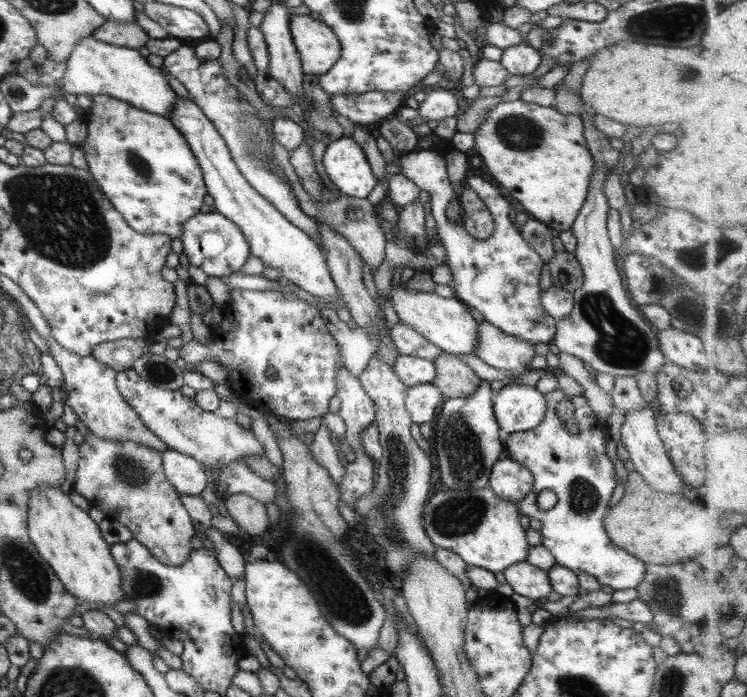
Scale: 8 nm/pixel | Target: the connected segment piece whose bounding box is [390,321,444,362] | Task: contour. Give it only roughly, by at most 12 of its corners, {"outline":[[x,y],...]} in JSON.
{"outline":[[401,321],[391,326],[402,355],[433,362],[442,349]]}

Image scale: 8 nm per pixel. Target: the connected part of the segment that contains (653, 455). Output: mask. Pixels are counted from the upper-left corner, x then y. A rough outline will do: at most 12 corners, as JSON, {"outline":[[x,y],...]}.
{"outline":[[655,407],[625,415],[635,471],[662,494],[689,490],[656,429]]}

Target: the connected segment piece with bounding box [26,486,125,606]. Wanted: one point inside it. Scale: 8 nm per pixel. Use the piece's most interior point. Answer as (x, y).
(66, 537)

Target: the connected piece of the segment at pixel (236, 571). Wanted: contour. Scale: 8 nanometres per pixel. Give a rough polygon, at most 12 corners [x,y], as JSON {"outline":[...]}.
{"outline":[[205,532],[214,542],[219,565],[235,580],[245,580],[245,561],[228,535]]}

